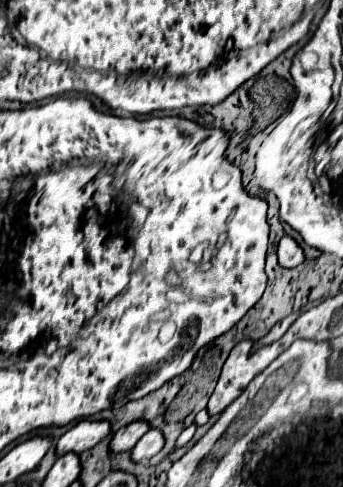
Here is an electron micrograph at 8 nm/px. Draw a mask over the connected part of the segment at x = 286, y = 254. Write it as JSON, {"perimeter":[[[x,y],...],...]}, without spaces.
{"perimeter":[[[284,236],[278,244],[278,262],[284,268],[296,268],[304,262],[304,252],[302,248],[296,244],[294,238]]]}

